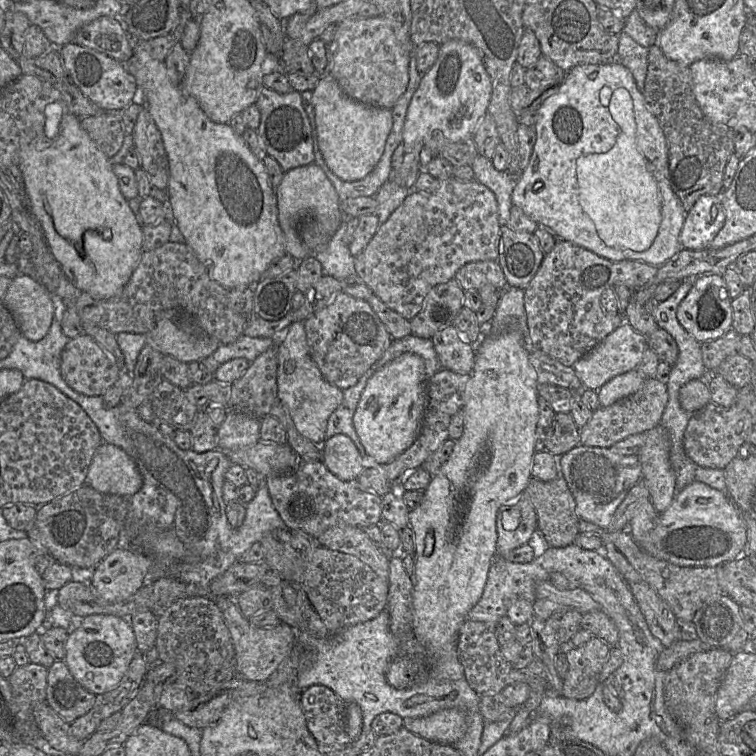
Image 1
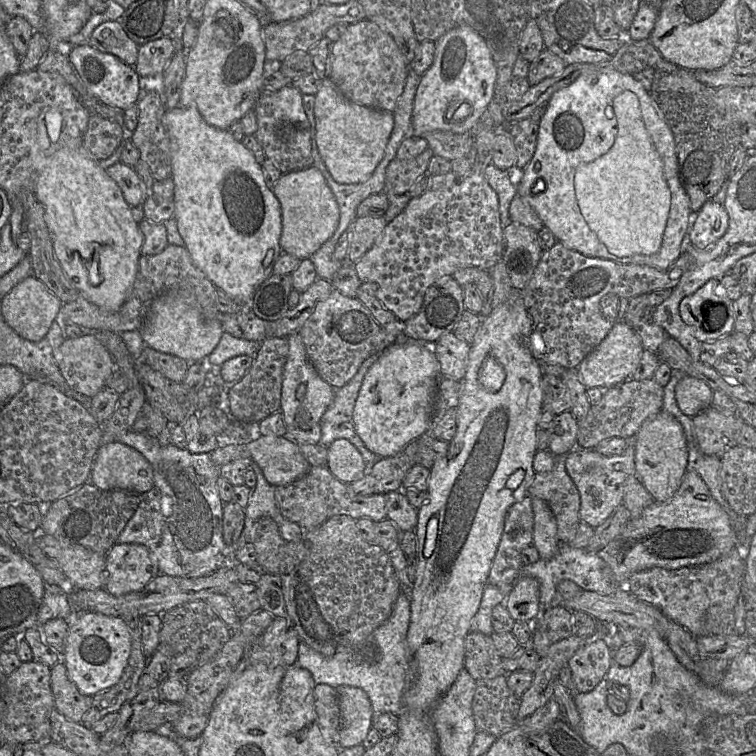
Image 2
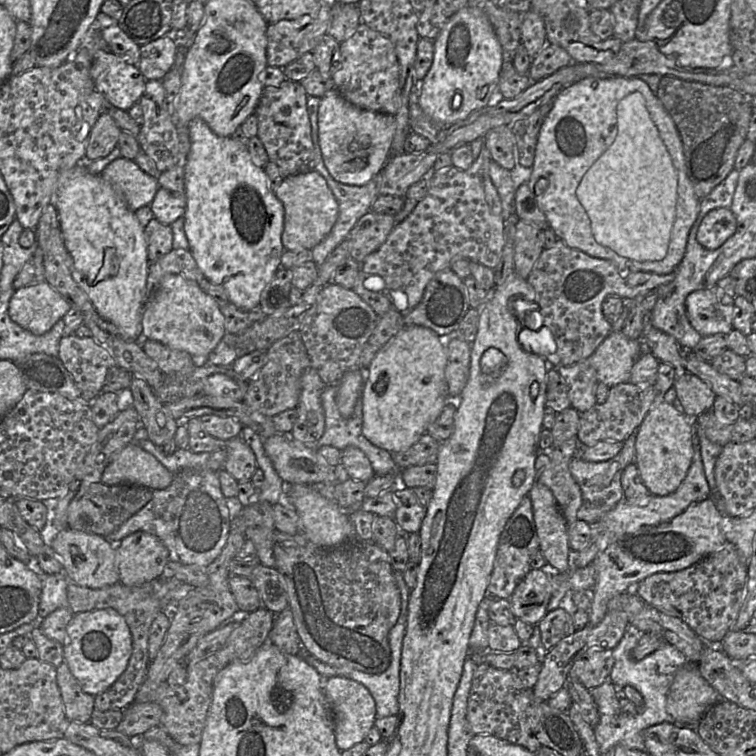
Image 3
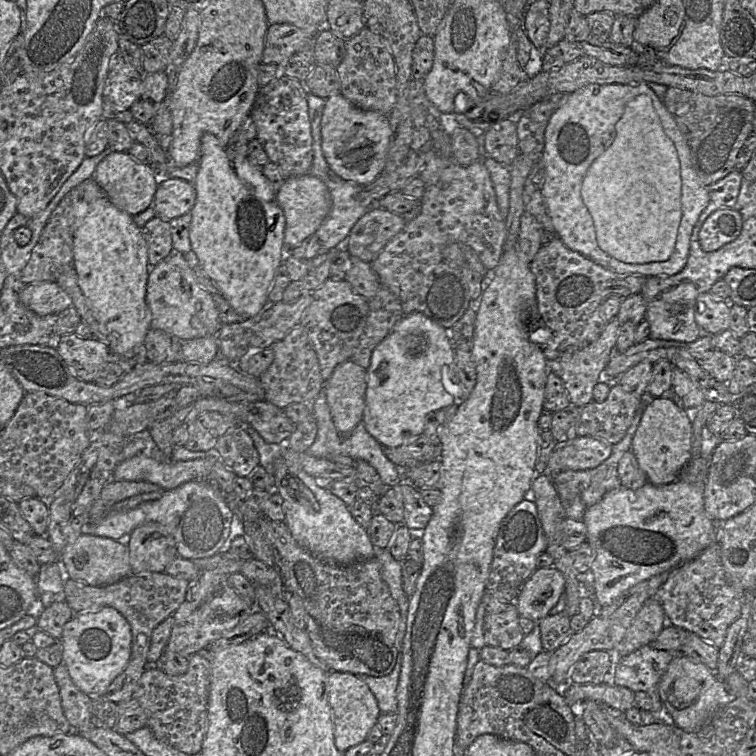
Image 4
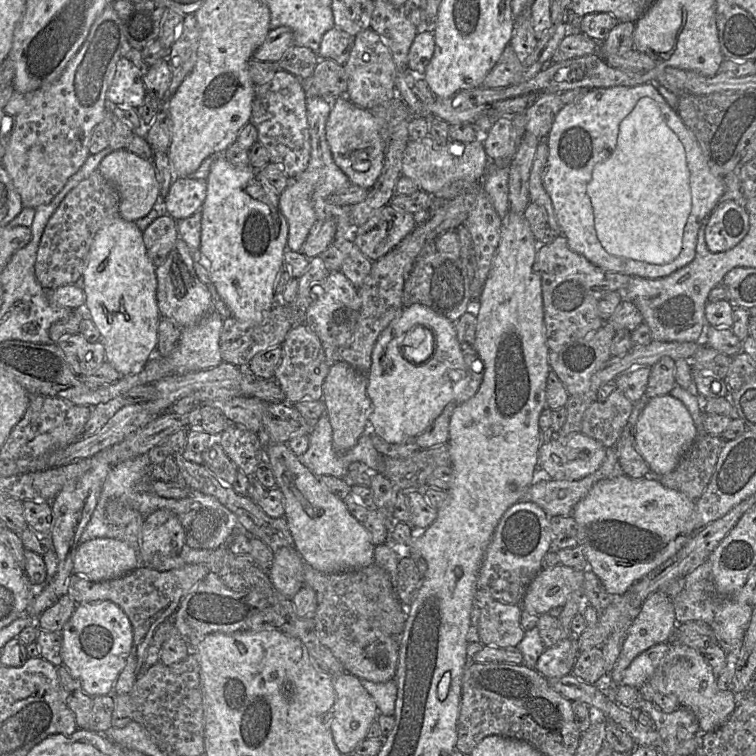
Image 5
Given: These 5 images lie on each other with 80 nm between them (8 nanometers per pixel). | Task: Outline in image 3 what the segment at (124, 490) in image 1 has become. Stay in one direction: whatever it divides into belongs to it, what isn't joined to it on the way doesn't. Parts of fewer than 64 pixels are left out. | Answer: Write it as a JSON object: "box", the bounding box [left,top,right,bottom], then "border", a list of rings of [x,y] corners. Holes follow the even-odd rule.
{"box":[101,443,173,490],"border":[[[136,443],[126,445],[107,465],[101,477],[106,485],[134,484],[151,490],[167,488],[173,474]]]}

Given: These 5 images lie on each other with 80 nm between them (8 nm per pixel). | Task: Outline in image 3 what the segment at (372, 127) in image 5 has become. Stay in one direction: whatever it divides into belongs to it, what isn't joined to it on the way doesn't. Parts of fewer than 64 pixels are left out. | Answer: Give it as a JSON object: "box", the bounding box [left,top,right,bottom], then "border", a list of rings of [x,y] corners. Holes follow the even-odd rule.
{"box":[318,88,395,186],"border":[[[334,88],[321,98],[318,140],[322,159],[331,177],[345,185],[362,186],[371,181],[391,157],[395,119],[391,114],[362,109],[349,103]]]}

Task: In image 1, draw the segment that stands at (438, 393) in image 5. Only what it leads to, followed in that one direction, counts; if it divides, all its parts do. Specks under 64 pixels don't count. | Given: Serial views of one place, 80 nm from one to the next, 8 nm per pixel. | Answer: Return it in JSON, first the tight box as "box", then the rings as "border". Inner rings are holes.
{"box":[353,352,428,465],"border":[[[407,352],[384,365],[367,381],[353,415],[353,427],[374,465],[389,463],[418,437],[427,407],[428,379],[423,359]]]}

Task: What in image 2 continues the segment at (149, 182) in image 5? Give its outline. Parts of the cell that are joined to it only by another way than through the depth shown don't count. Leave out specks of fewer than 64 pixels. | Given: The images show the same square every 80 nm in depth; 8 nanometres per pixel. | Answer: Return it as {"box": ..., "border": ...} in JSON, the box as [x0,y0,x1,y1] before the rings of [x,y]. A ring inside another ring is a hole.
{"box":[105,162,150,207],"border":[[[117,162],[106,168],[105,171],[117,183],[130,207],[135,207],[145,202],[150,190],[133,167]]]}

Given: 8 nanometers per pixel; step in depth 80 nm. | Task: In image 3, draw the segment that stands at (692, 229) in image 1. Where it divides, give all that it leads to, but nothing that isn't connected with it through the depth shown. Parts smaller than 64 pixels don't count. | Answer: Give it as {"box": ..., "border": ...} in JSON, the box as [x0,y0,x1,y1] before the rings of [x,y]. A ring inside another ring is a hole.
{"box":[696,208,736,250],"border":[[[715,208],[702,219],[696,239],[702,247],[715,250],[735,233],[736,228],[735,215],[729,208]]]}

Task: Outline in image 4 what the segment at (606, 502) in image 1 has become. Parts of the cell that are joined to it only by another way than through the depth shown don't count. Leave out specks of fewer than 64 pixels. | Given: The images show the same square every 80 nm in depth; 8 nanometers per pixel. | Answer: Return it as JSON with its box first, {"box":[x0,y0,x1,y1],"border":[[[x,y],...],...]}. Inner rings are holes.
{"box":[553,393,655,521],"border":[[[644,393],[641,396],[641,403],[633,417],[631,425],[626,431],[625,436],[617,444],[612,446],[611,455],[599,466],[593,469],[581,471],[565,470],[554,476],[553,483],[564,508],[565,517],[576,521],[582,521],[584,513],[589,507],[598,503],[608,492],[621,486],[618,476],[618,463],[626,452],[631,451],[632,439],[638,428],[642,414],[647,405],[653,399],[655,398],[651,397],[648,393]]]}

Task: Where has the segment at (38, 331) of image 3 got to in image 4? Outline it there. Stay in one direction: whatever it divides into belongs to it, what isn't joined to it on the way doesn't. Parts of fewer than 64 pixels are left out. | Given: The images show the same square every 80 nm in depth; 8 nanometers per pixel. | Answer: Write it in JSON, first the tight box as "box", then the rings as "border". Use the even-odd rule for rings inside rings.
{"box":[20,282,72,316],"border":[[[37,282],[24,286],[20,302],[40,316],[59,314],[72,306],[71,297],[56,282]]]}

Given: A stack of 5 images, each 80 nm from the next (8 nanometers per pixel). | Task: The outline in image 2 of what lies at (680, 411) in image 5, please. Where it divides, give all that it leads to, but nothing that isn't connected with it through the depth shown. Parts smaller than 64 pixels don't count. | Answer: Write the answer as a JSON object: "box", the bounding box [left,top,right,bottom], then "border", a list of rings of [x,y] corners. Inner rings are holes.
{"box":[634,411,688,502],"border":[[[660,411],[648,418],[634,438],[636,475],[656,502],[669,500],[678,490],[687,472],[688,446],[680,422]]]}

